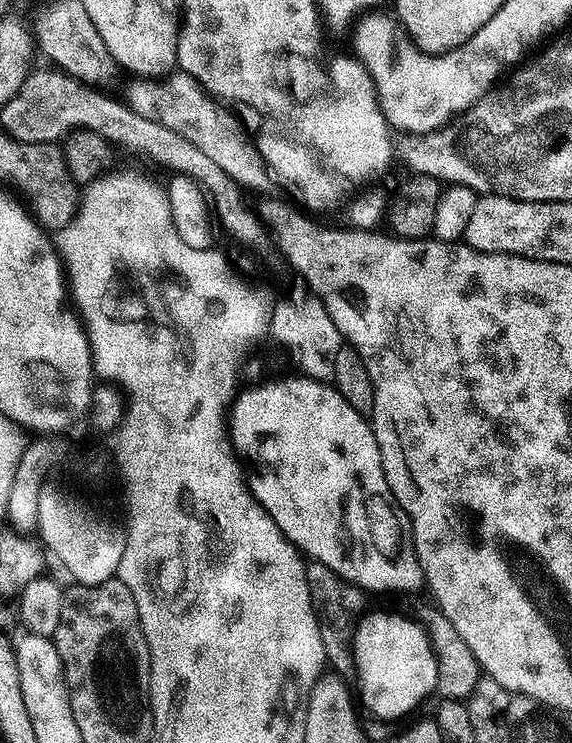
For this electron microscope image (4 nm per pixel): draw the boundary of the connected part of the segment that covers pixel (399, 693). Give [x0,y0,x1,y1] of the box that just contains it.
[352,611,438,722]

